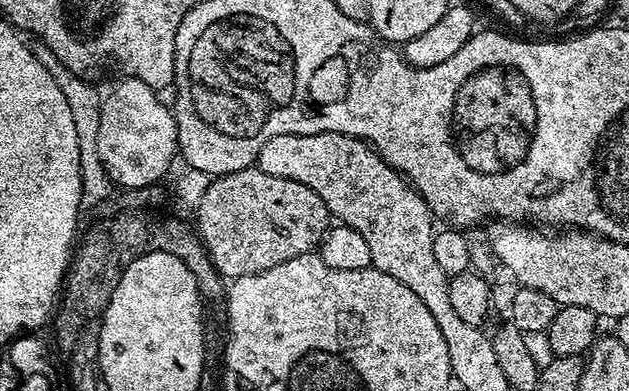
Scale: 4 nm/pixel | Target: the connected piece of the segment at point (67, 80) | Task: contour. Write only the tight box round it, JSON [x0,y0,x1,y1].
[31,40,113,207]

